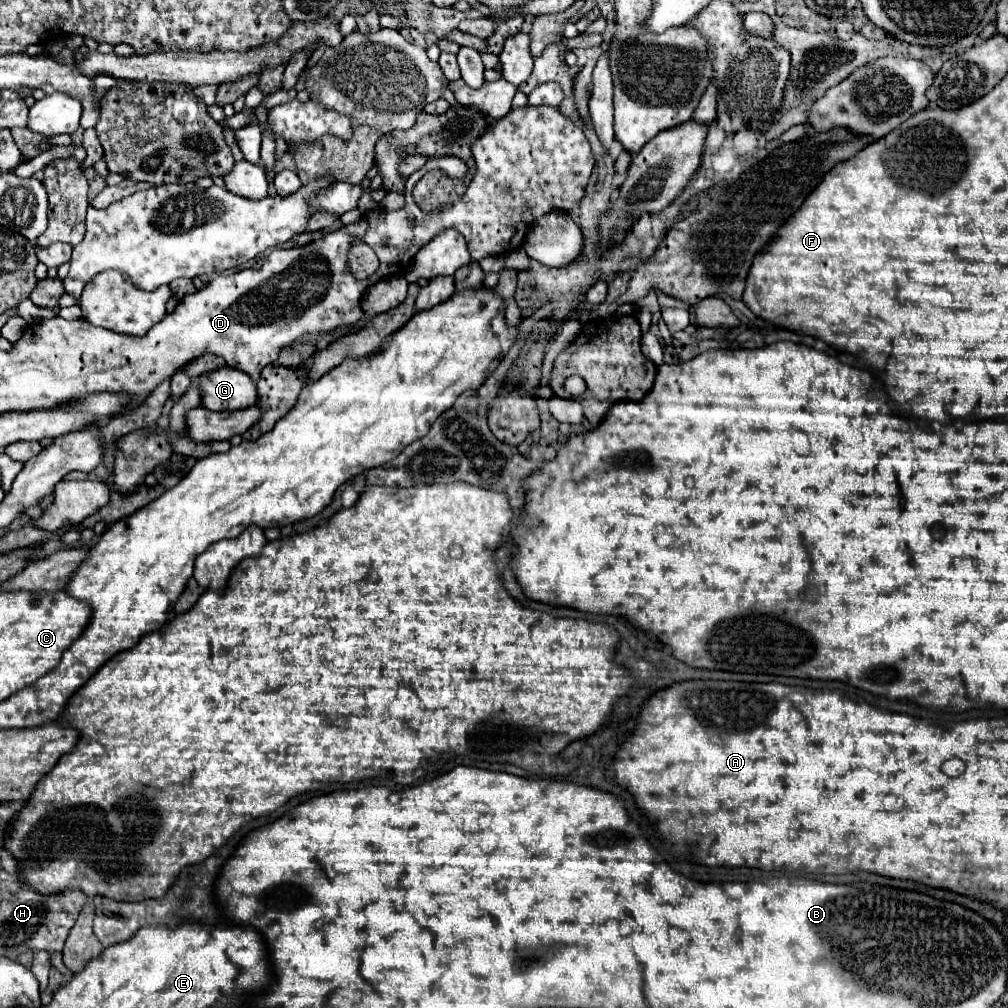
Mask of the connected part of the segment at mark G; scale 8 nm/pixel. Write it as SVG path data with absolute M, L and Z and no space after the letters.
M228 365L200 375L198 389L202 407L210 411L236 411L256 403L256 385L252 379Z

